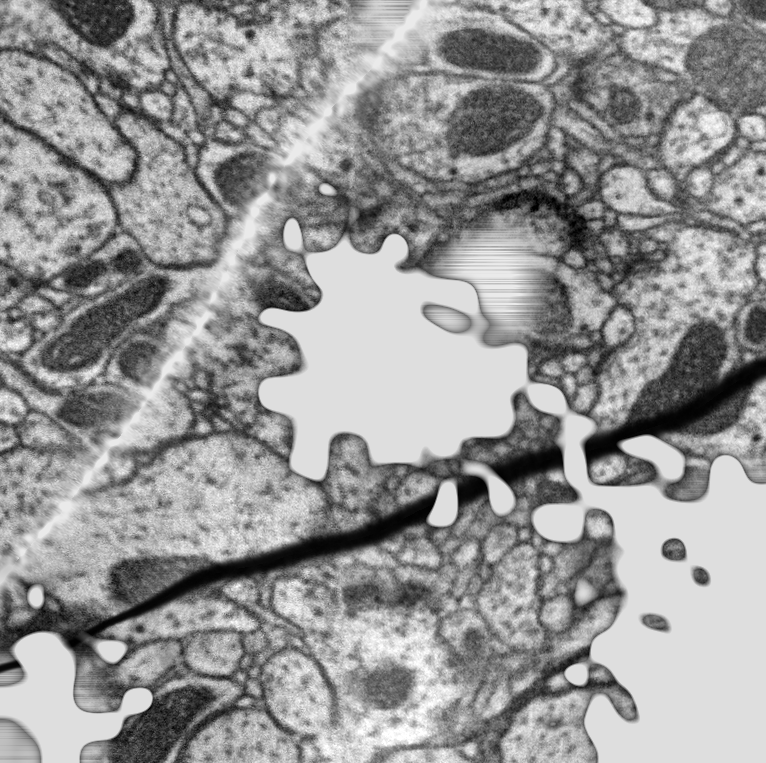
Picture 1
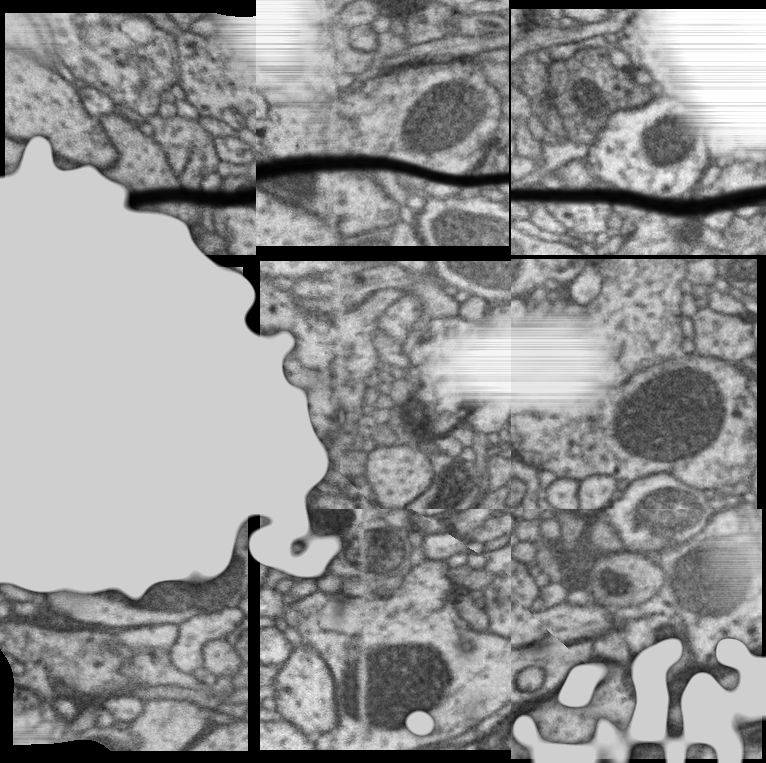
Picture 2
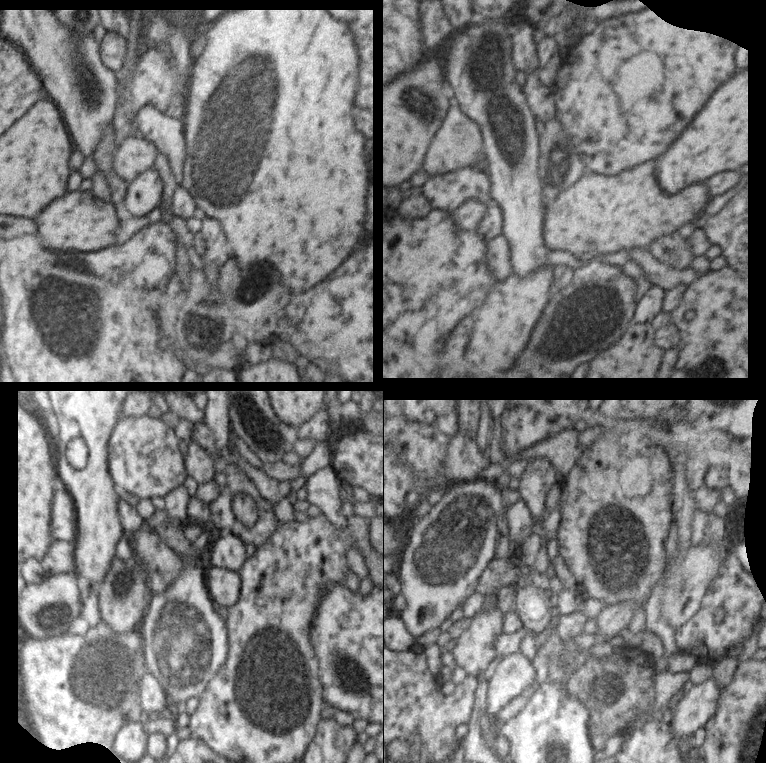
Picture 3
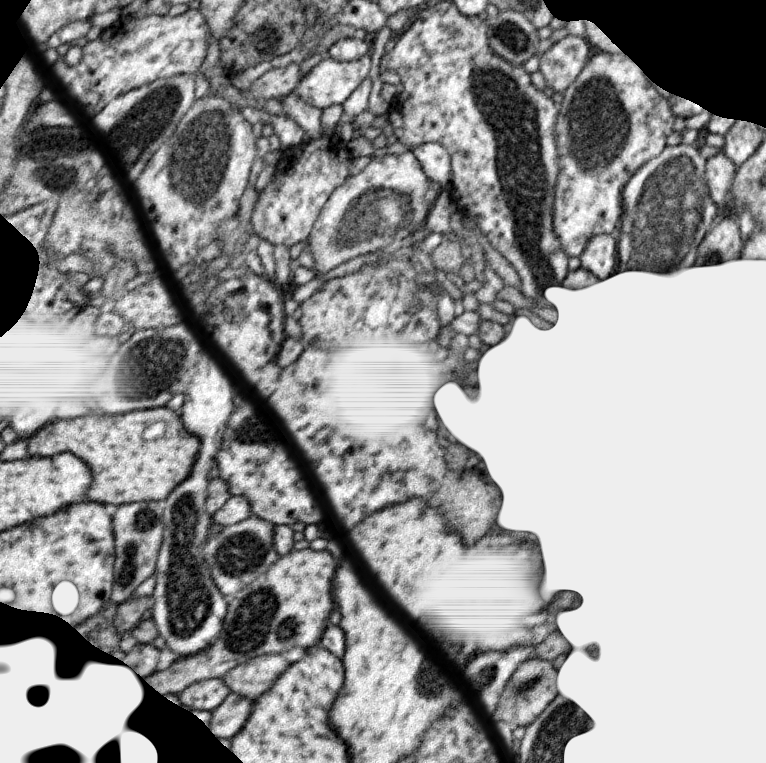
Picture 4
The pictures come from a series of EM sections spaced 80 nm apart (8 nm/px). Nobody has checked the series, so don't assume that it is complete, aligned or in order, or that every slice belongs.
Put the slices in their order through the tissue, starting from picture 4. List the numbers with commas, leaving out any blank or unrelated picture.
4, 1, 3, 2

